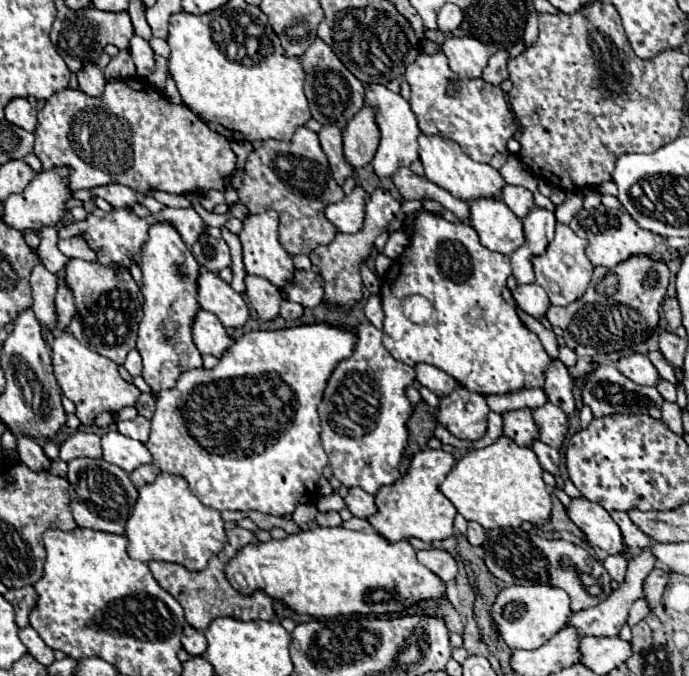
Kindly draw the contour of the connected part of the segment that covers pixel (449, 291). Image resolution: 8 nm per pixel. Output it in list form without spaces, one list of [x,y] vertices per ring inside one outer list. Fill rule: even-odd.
[[[426,210],[412,212],[410,238],[410,246],[398,256],[398,260],[394,260],[392,272],[382,278],[380,298],[386,314],[384,334],[392,338],[384,340],[386,350],[408,366],[418,362],[432,364],[454,376],[466,390],[478,392],[482,396],[518,392],[522,388],[542,388],[544,368],[548,366],[550,356],[546,354],[538,336],[520,322],[514,308],[508,306],[500,296],[502,288],[506,286],[506,278],[512,274],[508,256],[484,248],[470,224],[452,224],[442,216],[430,214]],[[412,294],[426,296],[436,306],[434,324],[414,324],[402,314],[400,304],[406,296]]]

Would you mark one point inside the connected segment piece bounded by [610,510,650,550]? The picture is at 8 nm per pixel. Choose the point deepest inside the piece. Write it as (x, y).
(635, 540)

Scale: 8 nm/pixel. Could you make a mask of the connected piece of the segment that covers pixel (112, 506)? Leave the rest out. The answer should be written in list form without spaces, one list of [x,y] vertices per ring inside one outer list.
[[[74,458],[68,462],[68,468],[70,468],[68,482],[74,492],[72,514],[76,524],[90,530],[124,534],[124,524],[128,522],[138,498],[138,492],[130,482],[128,474],[106,460],[92,460],[92,458]]]

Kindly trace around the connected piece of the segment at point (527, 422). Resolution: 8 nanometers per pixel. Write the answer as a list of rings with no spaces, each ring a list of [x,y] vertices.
[[[512,410],[502,414],[504,420],[504,436],[514,440],[518,446],[530,446],[538,438],[538,428],[532,420],[532,410]]]

